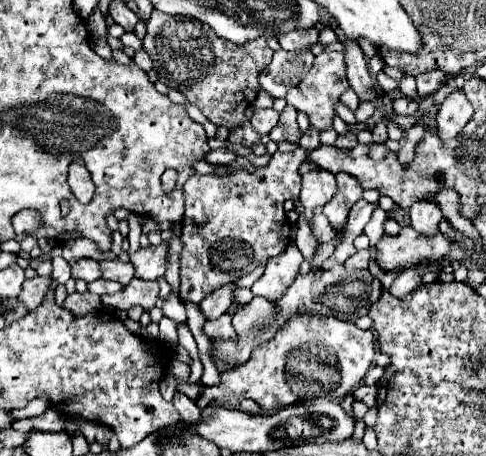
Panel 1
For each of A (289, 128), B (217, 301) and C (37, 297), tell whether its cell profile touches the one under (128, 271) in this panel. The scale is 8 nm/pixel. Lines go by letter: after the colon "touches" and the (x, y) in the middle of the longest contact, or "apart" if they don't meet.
A: apart
B: apart
C: apart

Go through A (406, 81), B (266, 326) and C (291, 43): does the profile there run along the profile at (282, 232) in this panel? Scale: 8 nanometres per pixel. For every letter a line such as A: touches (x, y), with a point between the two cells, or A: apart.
A: apart
B: touches (190, 301)
C: apart

